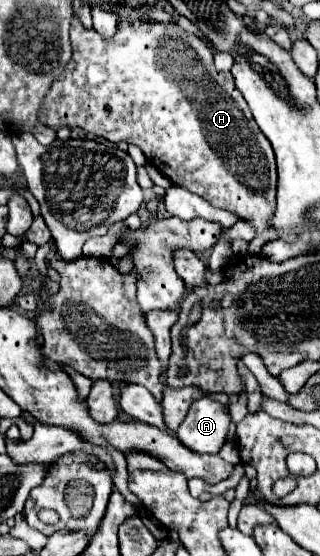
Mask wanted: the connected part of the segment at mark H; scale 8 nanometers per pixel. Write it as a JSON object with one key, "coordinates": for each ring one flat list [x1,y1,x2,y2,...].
{"coordinates":[[75,18,71,24,71,46,71,62,45,96,41,120,47,126,53,130,79,126,115,144,121,140,137,144,147,160,175,186,199,194,215,208,237,214,253,226,257,236,273,226,271,218,275,214,277,190,273,148,269,140,263,138,261,130,257,130,257,124,247,110,247,102,235,86,233,74,215,70,213,54,201,38,185,32,173,22,139,22,123,18,115,38,107,40,95,30,85,30]]}

